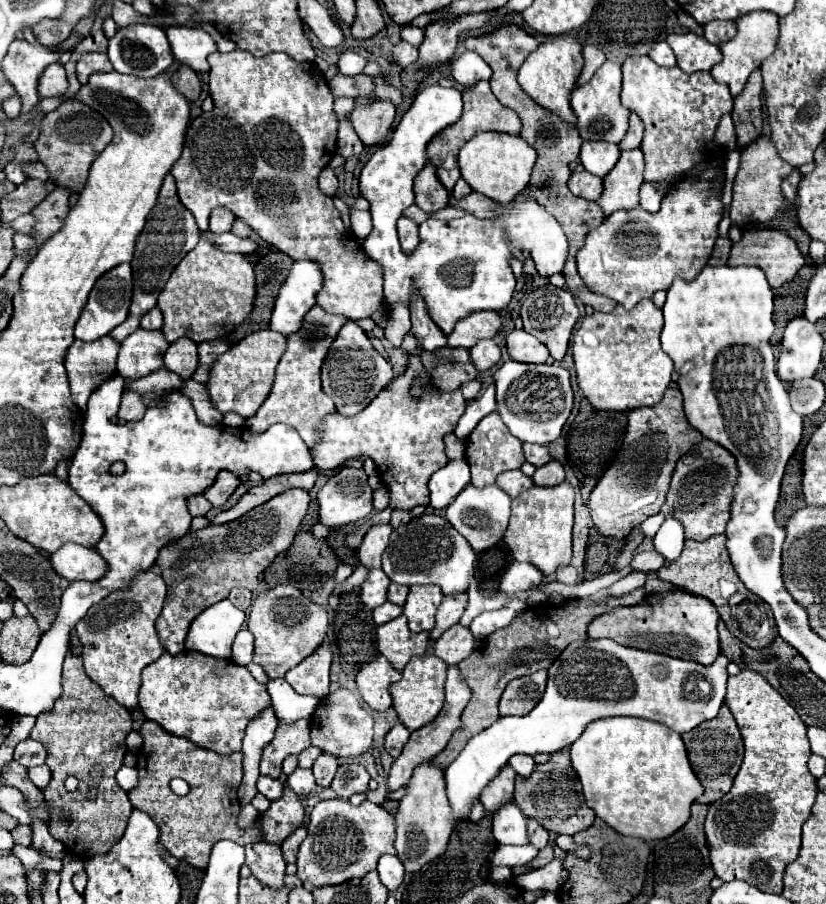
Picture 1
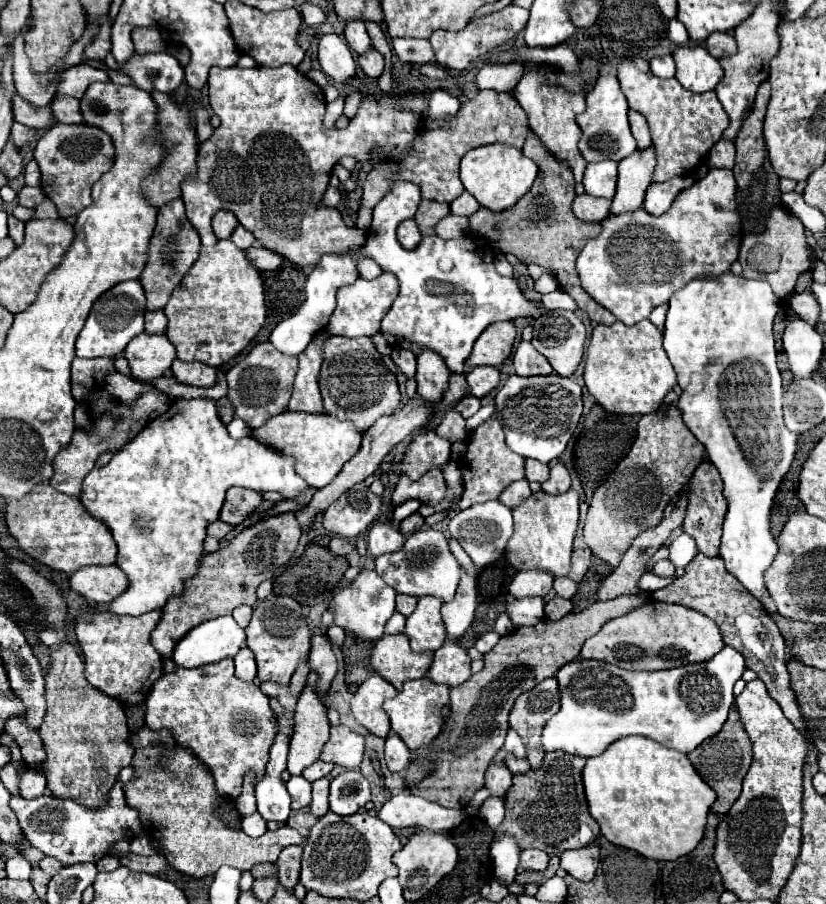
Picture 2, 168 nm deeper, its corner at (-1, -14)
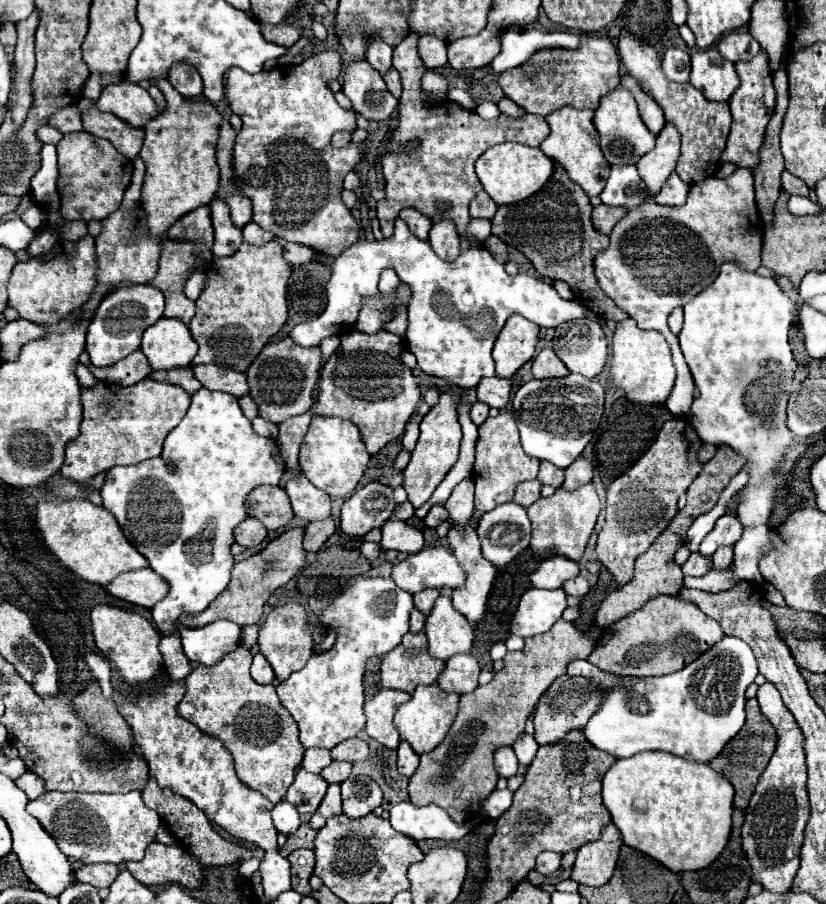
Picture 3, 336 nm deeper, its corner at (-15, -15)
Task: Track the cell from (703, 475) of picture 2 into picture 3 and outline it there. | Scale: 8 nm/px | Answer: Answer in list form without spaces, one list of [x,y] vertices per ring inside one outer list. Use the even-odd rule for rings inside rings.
[[[722,546],[714,552],[712,556],[712,562],[714,562],[714,570],[724,570],[724,568],[730,568],[732,564],[732,548],[730,546]]]

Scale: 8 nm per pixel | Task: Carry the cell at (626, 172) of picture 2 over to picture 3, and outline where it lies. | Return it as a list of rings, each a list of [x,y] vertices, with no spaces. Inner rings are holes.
[[[666,122],[664,130],[658,134],[656,148],[644,154],[636,164],[642,180],[648,184],[650,196],[654,196],[668,180],[678,162],[678,156],[680,156],[680,134],[674,124]]]

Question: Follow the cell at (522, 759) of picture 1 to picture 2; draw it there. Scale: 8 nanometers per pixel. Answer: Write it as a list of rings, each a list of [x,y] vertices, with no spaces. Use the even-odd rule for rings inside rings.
[[[506,759],[506,767],[510,769],[512,775],[522,775],[522,773],[530,771],[528,759]]]

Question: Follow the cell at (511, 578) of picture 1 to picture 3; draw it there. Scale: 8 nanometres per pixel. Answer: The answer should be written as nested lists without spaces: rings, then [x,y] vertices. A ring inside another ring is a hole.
[[[552,556],[546,558],[530,576],[532,586],[536,588],[562,588],[562,584],[568,578],[574,578],[580,572],[578,562],[566,558],[566,556]]]

